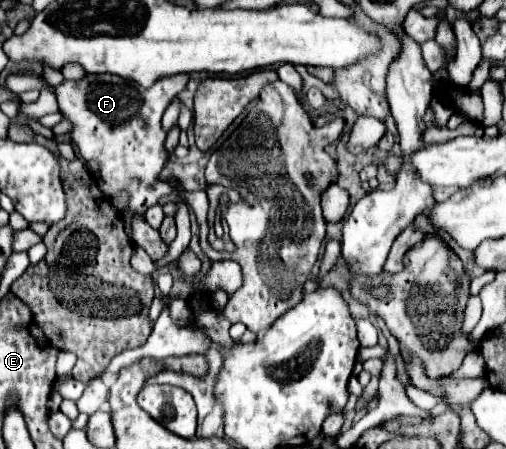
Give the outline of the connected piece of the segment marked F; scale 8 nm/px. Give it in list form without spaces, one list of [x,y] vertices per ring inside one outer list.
[[[108,72],[108,74],[86,74],[80,80],[62,80],[62,84],[58,84],[54,88],[60,112],[72,124],[72,130],[70,130],[72,144],[78,148],[80,156],[86,162],[96,160],[100,166],[100,170],[94,174],[98,188],[106,196],[114,196],[118,192],[128,194],[128,212],[124,214],[124,230],[126,230],[130,244],[134,244],[132,216],[134,214],[142,216],[150,206],[156,206],[162,196],[172,194],[172,186],[168,186],[166,182],[160,180],[160,172],[170,156],[166,150],[166,132],[164,132],[160,120],[162,120],[162,114],[168,108],[168,104],[186,88],[186,84],[188,84],[188,76],[164,76],[164,78],[156,80],[150,88],[142,88],[134,80],[128,80],[128,78]]]

